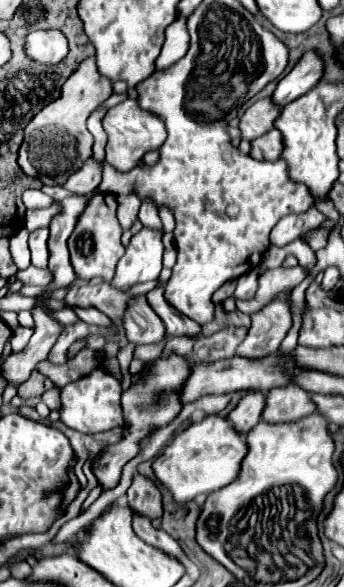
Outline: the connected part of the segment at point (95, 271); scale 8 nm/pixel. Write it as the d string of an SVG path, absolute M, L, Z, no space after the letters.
M100 193L90 197L86 211L82 211L80 219L76 221L76 227L68 239L68 249L72 255L72 267L76 271L76 277L90 281L92 277L102 277L106 283L112 281L112 275L116 271L116 263L124 255L124 245L120 241L122 227L116 219L116 199L114 195Z

